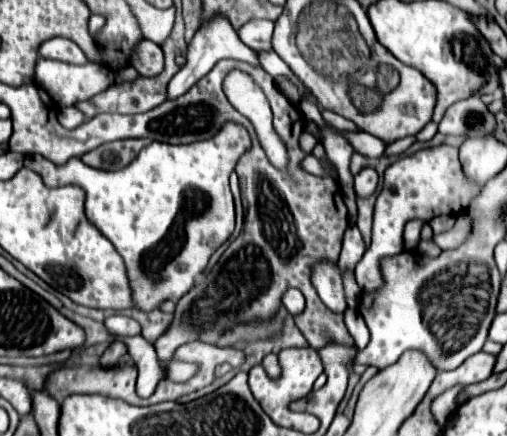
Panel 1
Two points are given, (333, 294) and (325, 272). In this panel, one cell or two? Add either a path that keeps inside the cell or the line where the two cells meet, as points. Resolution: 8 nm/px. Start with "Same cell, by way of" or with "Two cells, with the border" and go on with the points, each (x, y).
Same cell, by way of (326, 284)

